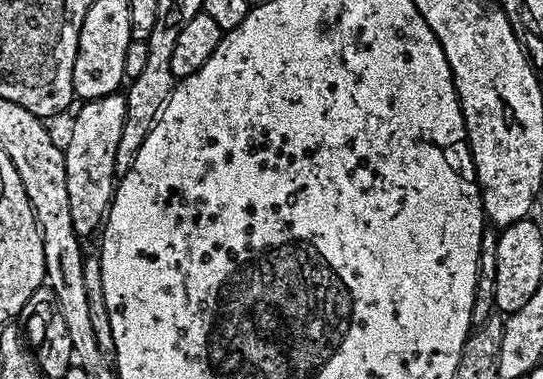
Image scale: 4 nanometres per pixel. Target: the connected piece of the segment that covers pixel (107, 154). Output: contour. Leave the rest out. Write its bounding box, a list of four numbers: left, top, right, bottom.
[63,91,127,238]

